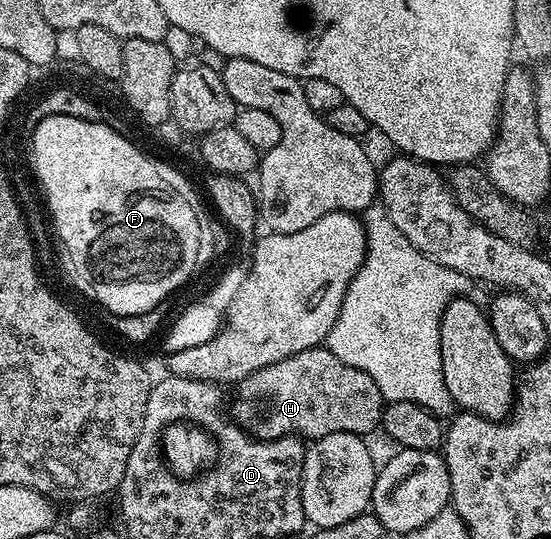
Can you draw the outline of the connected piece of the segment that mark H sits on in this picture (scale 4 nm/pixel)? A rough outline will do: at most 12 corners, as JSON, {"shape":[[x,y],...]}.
{"shape":[[326,345],[240,378],[252,438],[367,436],[385,399]]}

